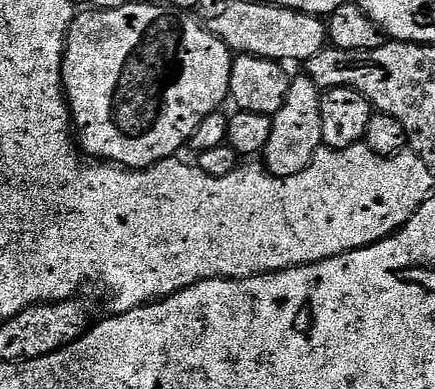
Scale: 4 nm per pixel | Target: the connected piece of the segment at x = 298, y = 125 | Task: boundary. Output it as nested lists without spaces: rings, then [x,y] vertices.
[[[308,82],[290,83],[287,101],[273,117],[271,137],[262,152],[263,164],[272,176],[291,177],[301,173],[313,161],[314,154],[322,147],[321,92]]]

